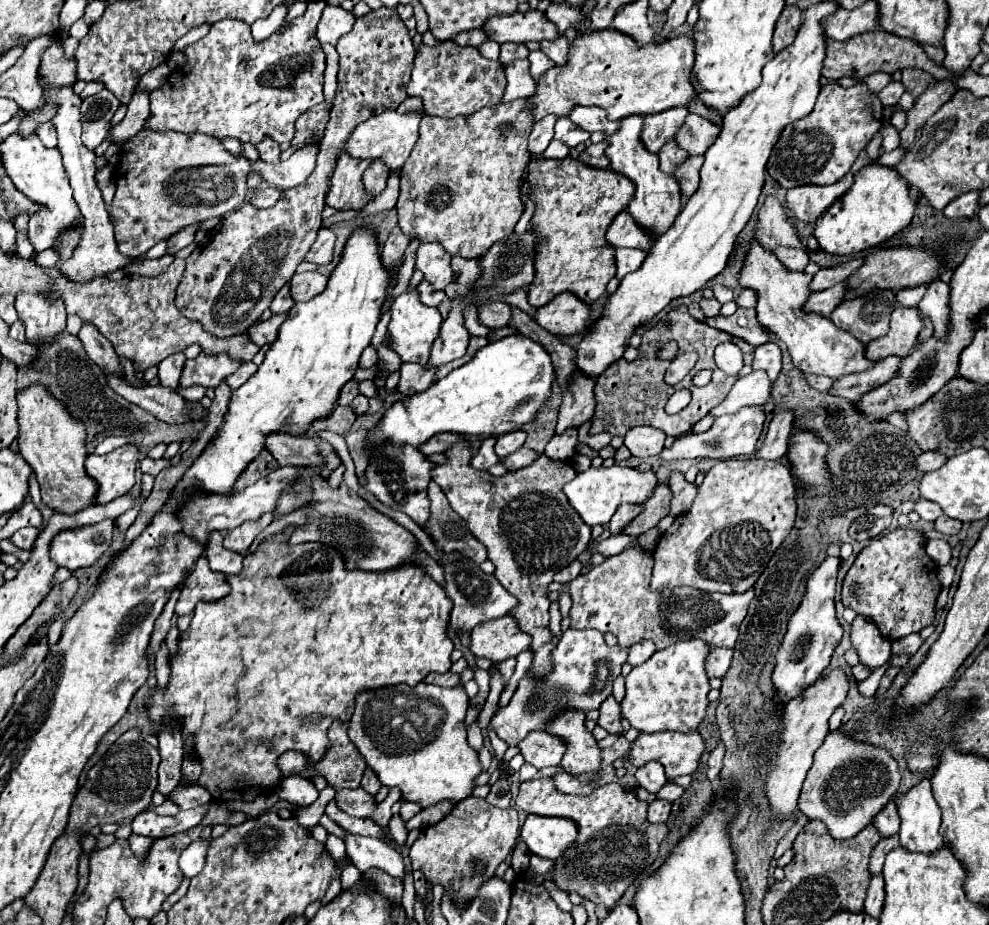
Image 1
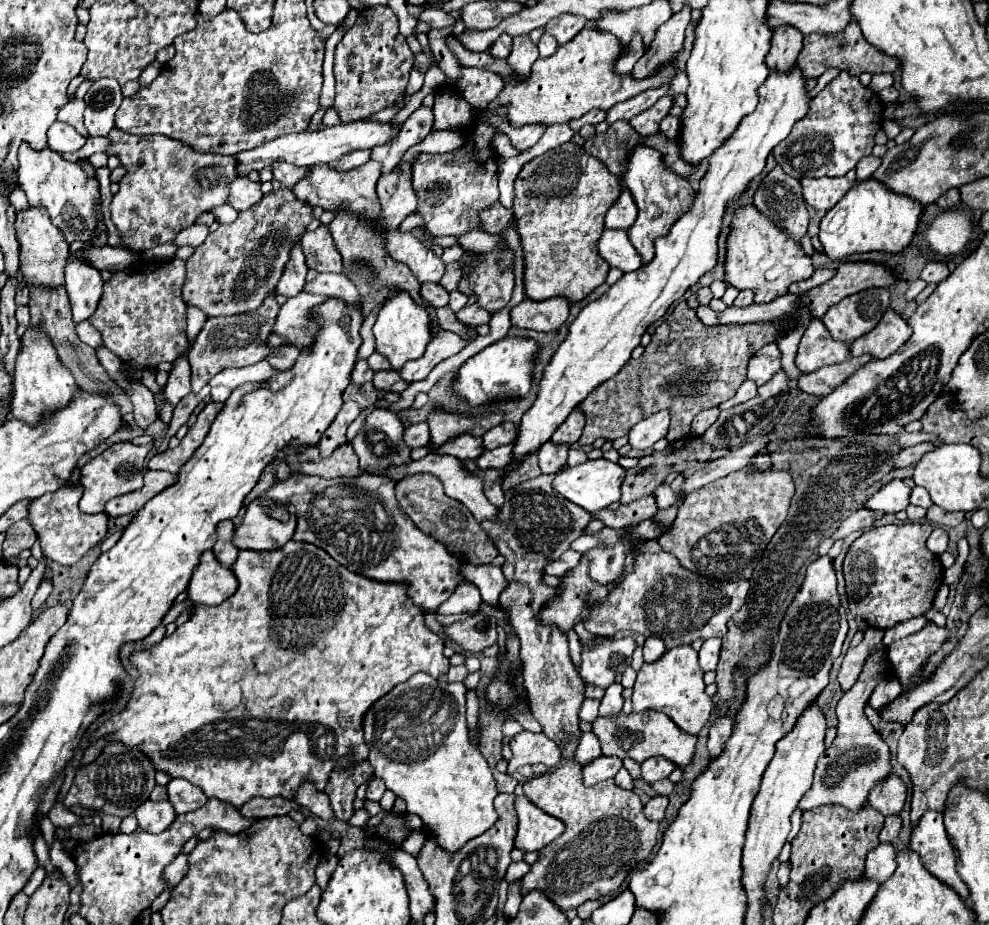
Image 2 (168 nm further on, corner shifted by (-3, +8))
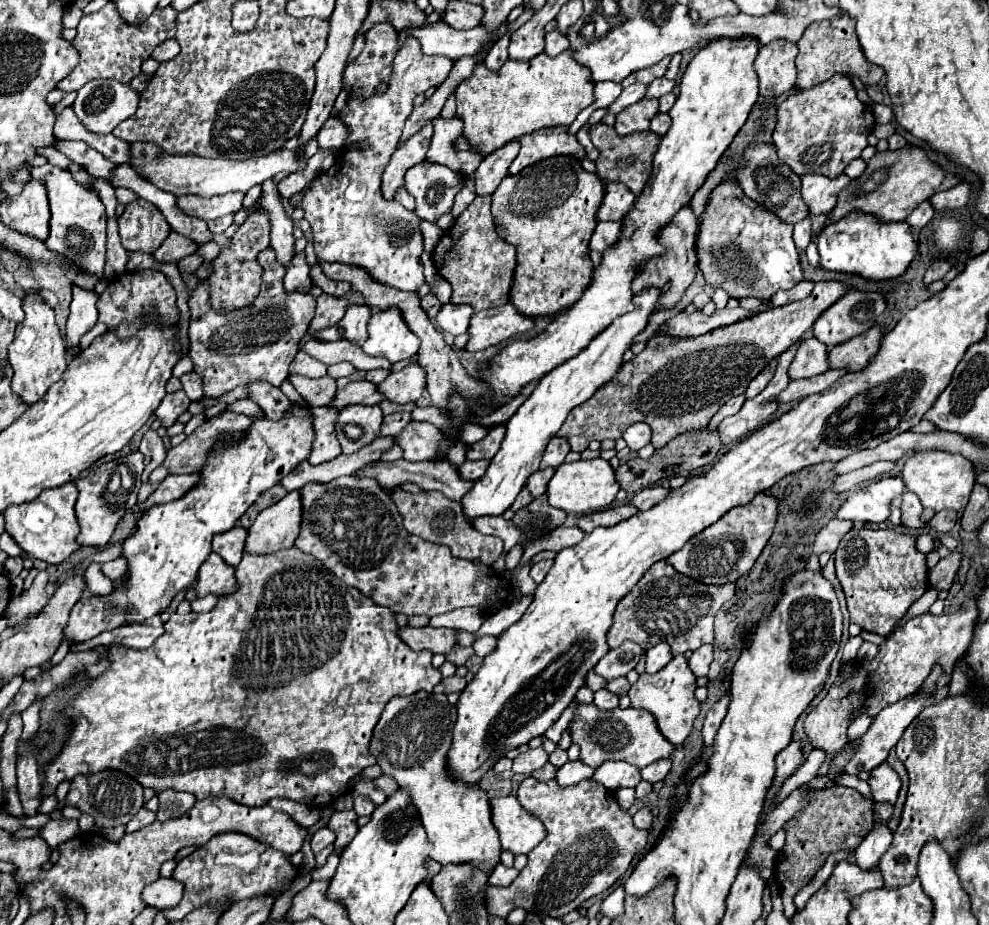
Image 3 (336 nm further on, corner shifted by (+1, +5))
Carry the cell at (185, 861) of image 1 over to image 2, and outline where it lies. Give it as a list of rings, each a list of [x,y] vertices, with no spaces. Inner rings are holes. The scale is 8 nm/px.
[[[178,854],[176,860],[164,870],[164,880],[168,880],[170,886],[176,886],[188,872],[188,854]]]

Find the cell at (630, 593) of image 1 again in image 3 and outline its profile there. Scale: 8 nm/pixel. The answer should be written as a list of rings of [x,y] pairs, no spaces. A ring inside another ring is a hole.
[[[656,561],[636,587],[618,603],[614,613],[614,625],[608,631],[608,645],[614,649],[626,639],[638,643],[642,649],[650,649],[658,643],[668,643],[674,655],[696,651],[704,643],[714,641],[714,615],[734,597],[734,585],[704,585],[696,579],[680,575],[666,561]]]

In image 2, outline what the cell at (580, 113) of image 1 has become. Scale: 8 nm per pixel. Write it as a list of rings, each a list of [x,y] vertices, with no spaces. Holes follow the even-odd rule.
[[[658,88],[658,90],[652,90],[652,92],[644,92],[640,96],[634,96],[632,100],[620,102],[620,104],[616,104],[614,108],[610,108],[606,112],[606,122],[614,124],[616,120],[630,120],[636,114],[640,114],[642,110],[650,108],[658,98],[666,96],[666,92],[668,92],[668,88]]]

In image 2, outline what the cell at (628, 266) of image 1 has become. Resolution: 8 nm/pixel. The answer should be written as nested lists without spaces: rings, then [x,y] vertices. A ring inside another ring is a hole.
[[[606,230],[598,240],[600,256],[622,272],[632,272],[642,266],[642,256],[632,246],[624,230]]]

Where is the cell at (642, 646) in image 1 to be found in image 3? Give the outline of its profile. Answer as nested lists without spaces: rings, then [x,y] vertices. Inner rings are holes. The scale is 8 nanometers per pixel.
[[[658,643],[646,651],[646,671],[658,673],[662,667],[666,667],[672,659],[672,651],[666,643]]]

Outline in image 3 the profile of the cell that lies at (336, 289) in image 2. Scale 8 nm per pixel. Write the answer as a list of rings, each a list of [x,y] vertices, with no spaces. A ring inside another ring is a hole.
[[[352,305],[336,325],[323,329],[312,337],[316,341],[348,339],[350,343],[362,347],[364,341],[368,339],[366,325],[368,325],[370,315],[372,315],[372,311],[368,305]]]

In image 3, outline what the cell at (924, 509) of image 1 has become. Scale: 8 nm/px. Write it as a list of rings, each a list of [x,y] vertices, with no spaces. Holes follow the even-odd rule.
[[[910,491],[902,495],[902,525],[912,527],[920,523],[920,515],[922,515],[922,503],[920,499],[916,499],[916,495],[912,495]]]

